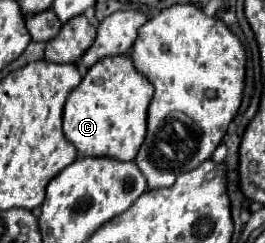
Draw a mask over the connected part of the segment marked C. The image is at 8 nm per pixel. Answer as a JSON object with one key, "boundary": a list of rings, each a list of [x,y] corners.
{"boundary":[[[128,55],[106,57],[92,65],[64,105],[64,137],[82,157],[132,161],[146,137],[146,109],[154,87],[136,73]]]}

